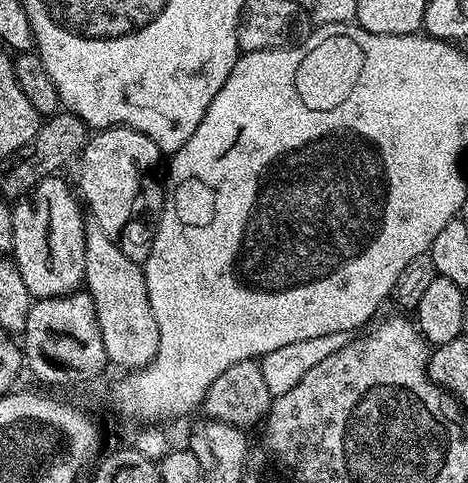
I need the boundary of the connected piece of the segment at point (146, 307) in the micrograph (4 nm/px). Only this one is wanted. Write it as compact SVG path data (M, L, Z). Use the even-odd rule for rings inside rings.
M92 221L86 225L86 278L85 290L90 292L92 301L96 305L96 321L100 321L100 337L104 337L106 358L111 364L126 367L127 372L146 367L156 357L158 352L158 330L156 317L152 313L152 305L148 301L148 289L143 268L134 263L119 249L117 243Z

